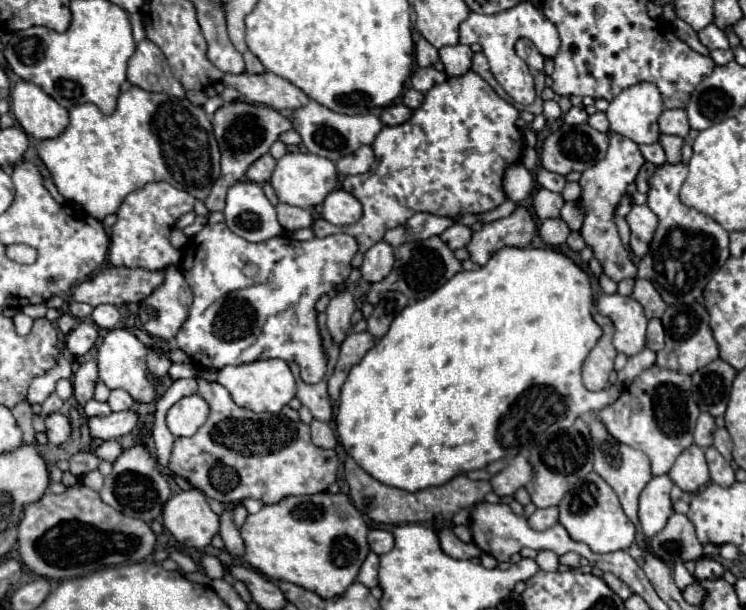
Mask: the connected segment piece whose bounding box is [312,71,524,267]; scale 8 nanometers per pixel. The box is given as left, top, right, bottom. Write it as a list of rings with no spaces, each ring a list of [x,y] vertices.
[[[474,71],[448,77],[442,85],[434,85],[410,121],[384,127],[382,133],[378,133],[372,145],[376,161],[366,179],[362,183],[358,183],[358,175],[342,179],[342,189],[360,199],[364,207],[362,219],[350,227],[334,229],[324,219],[318,219],[312,225],[314,235],[352,235],[358,241],[352,267],[360,267],[366,249],[382,241],[388,229],[406,223],[414,213],[424,211],[456,219],[464,213],[484,213],[498,207],[506,201],[502,175],[508,165],[520,159],[524,147],[522,133],[516,129],[516,119],[518,111],[514,105],[498,97]]]

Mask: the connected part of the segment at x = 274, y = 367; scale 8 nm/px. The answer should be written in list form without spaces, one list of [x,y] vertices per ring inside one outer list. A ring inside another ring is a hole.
[[[264,359],[264,361],[246,363],[246,365],[226,367],[226,369],[218,371],[216,381],[230,391],[236,405],[250,409],[250,411],[256,411],[256,413],[262,413],[262,411],[278,413],[296,395],[294,375],[292,375],[288,363],[282,359]]]

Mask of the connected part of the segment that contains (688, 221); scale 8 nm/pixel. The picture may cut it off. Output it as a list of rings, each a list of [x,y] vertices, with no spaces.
[[[664,163],[656,167],[654,175],[650,177],[648,191],[648,207],[658,215],[660,223],[650,243],[648,255],[642,257],[638,265],[638,277],[648,279],[668,305],[694,303],[710,281],[710,277],[714,277],[714,273],[730,257],[728,231],[724,231],[714,219],[706,217],[704,213],[682,205],[678,191],[686,175],[686,163]]]

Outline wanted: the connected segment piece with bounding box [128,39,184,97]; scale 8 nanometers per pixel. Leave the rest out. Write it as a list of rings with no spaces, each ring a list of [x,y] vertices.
[[[148,39],[140,41],[128,63],[128,81],[146,91],[162,91],[172,97],[184,97],[184,87],[172,75],[162,51]]]

